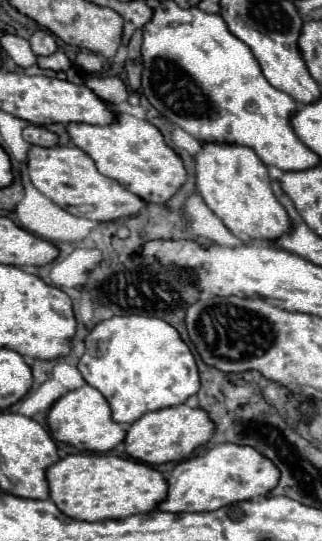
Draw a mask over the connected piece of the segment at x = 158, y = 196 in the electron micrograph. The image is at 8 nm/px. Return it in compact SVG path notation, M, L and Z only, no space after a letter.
M120 113L108 125L68 123L66 131L70 141L92 157L102 175L118 181L146 203L166 203L186 181L182 159L164 143L162 133L148 121Z

